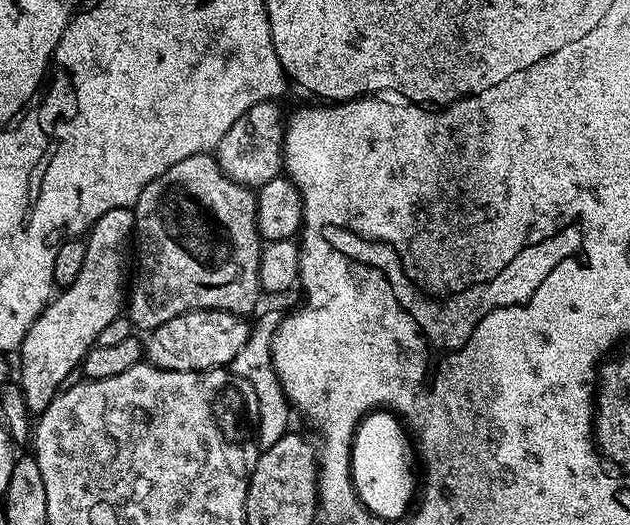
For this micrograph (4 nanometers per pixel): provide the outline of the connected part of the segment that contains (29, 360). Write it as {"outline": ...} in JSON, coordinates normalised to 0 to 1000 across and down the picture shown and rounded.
{"outline":[[[205,394],[171,398],[171,406],[154,417],[135,450],[133,505],[121,535],[114,535],[111,547],[97,549],[60,598],[51,627],[44,627],[32,663],[32,735],[49,787],[71,783],[86,754],[100,743],[103,722],[125,705],[132,680],[154,655],[165,619],[195,598],[203,570],[200,499],[205,493],[208,499],[213,453],[211,400]]]}

